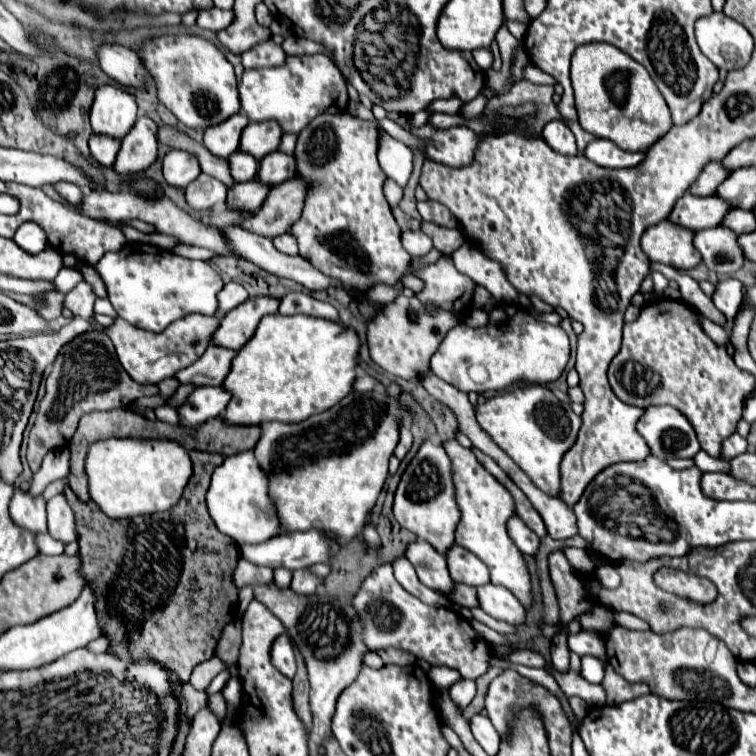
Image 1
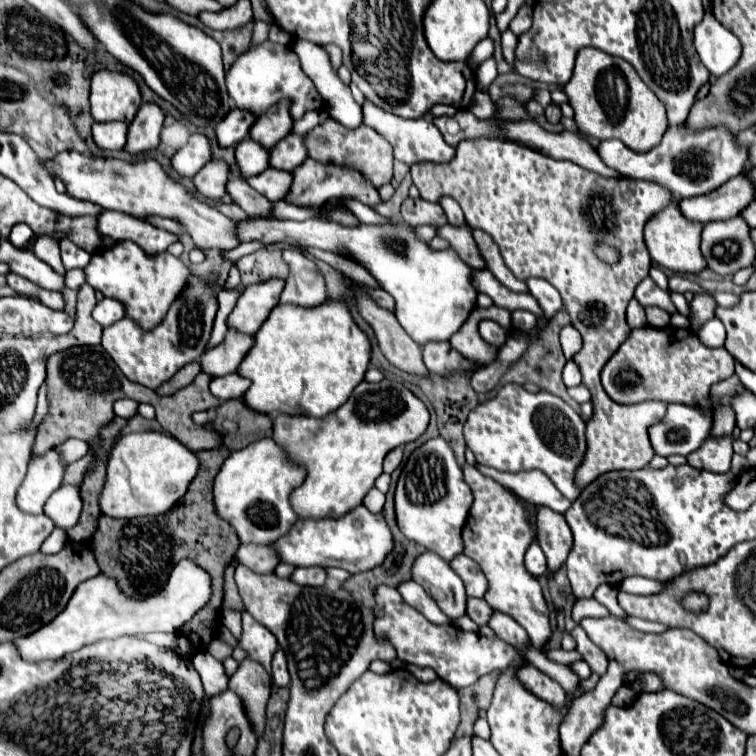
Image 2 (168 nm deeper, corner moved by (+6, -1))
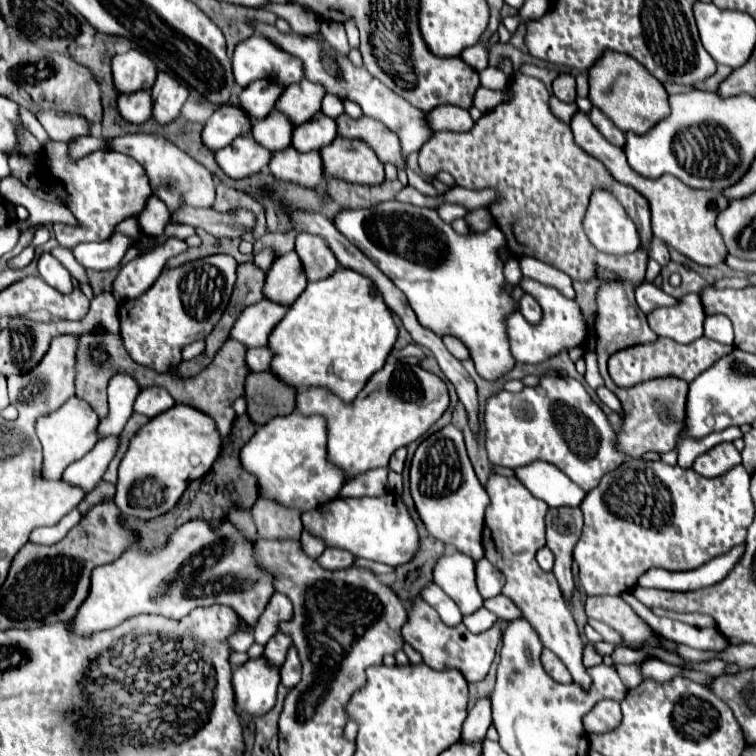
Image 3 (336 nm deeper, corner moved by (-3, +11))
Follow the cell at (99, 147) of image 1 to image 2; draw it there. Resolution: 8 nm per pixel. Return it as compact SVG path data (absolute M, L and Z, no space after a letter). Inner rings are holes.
M129 122L123 124L93 124L93 138L99 148L121 150L127 142Z

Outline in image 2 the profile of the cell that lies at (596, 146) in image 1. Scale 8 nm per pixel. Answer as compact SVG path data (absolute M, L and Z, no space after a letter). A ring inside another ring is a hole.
M685 122L669 126L663 134L663 140L649 152L633 152L619 140L601 142L597 152L601 160L619 174L635 180L651 180L671 190L677 198L693 198L713 192L729 178L741 174L747 160L747 148L741 146L737 142L737 136L731 134L731 130L727 130L725 126L689 132Z

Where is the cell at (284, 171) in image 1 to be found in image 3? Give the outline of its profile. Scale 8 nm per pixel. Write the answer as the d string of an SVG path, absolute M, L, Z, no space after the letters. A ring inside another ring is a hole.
M322 112L300 124L292 132L292 146L298 152L312 152L328 146L336 138L336 122Z

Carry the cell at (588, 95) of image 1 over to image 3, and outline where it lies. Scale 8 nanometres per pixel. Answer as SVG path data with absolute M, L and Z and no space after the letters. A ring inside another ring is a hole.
M606 50L588 70L588 82L588 98L592 106L604 112L622 132L634 132L640 136L654 128L658 120L664 120L670 114L666 88L656 78L652 78L652 74L632 56Z

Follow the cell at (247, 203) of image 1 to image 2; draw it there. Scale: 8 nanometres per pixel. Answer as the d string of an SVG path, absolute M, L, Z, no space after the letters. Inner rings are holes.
M267 168L259 176L251 176L247 182L267 200L277 202L277 200L285 200L285 192L291 188L291 180L293 180L291 172Z

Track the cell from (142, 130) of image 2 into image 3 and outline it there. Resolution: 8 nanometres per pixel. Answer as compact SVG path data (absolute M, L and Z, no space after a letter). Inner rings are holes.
M160 72L154 86L152 86L152 118L164 126L178 118L182 104L188 98L186 86L178 84L168 74Z

